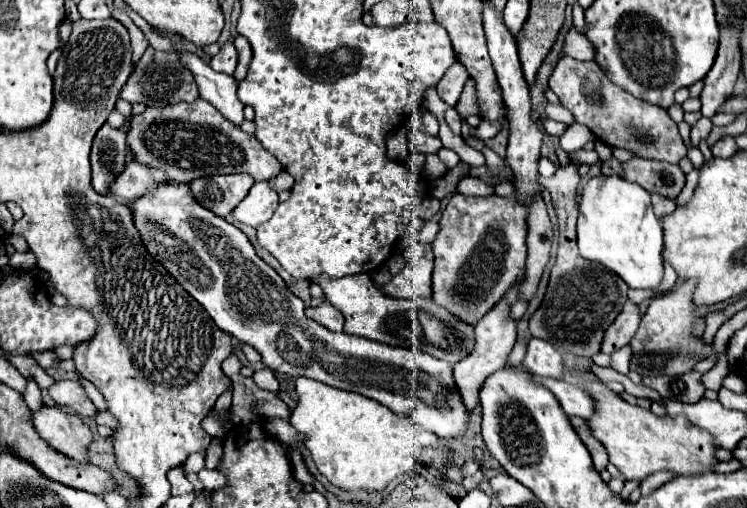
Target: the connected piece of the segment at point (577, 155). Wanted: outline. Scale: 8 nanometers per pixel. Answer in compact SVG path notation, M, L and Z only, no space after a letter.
M575 150L575 152L569 152L569 160L577 160L579 164L595 164L599 160L597 152L587 152L587 150Z

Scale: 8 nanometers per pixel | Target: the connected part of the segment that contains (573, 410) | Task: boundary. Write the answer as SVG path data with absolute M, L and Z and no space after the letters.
M535 376L535 380L555 394L565 414L579 416L583 420L589 420L595 414L595 398L587 390L563 380L543 380L543 376Z

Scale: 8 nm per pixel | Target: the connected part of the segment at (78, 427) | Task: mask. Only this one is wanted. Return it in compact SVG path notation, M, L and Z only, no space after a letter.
M41 406L39 410L31 410L31 422L35 426L35 430L39 432L39 436L51 444L55 450L77 458L77 460L85 460L85 450L87 444L91 442L91 430L81 422L81 418L77 414L67 414L63 412L59 406Z

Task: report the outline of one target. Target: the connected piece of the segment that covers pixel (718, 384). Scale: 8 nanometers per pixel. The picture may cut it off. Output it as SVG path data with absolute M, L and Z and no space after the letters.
M729 346L719 354L717 364L707 374L703 374L703 386L705 388L715 390L715 392L719 388L723 388L723 378L731 374L731 368L729 368L729 362L727 362L727 350L729 350Z

